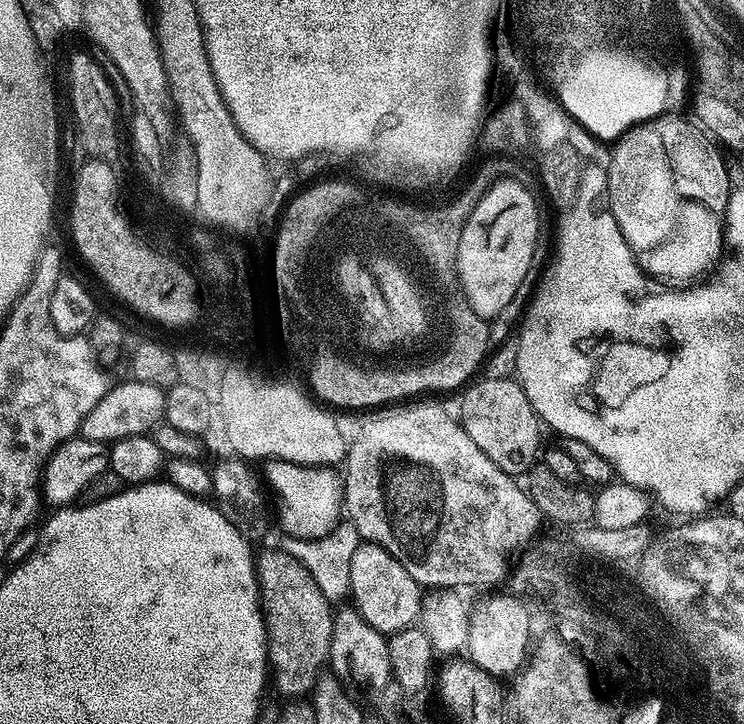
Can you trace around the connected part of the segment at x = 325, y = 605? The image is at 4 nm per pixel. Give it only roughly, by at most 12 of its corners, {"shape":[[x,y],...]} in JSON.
{"shape":[[281,549],[256,561],[274,686],[311,693],[334,610]]}

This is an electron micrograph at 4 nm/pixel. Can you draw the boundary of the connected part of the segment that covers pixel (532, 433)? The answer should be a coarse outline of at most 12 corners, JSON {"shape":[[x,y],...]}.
{"shape":[[480,378],[458,419],[509,476],[537,463],[542,421],[520,383]]}

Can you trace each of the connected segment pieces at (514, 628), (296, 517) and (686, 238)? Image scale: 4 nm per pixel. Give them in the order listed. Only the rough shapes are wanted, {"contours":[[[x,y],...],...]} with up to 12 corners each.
{"contours":[[[512,594],[473,607],[466,652],[497,678],[530,656],[527,620]],[[285,460],[263,468],[286,536],[328,534],[342,514],[330,473]],[[663,117],[613,145],[608,208],[642,272],[721,261],[717,213],[675,193]]]}

